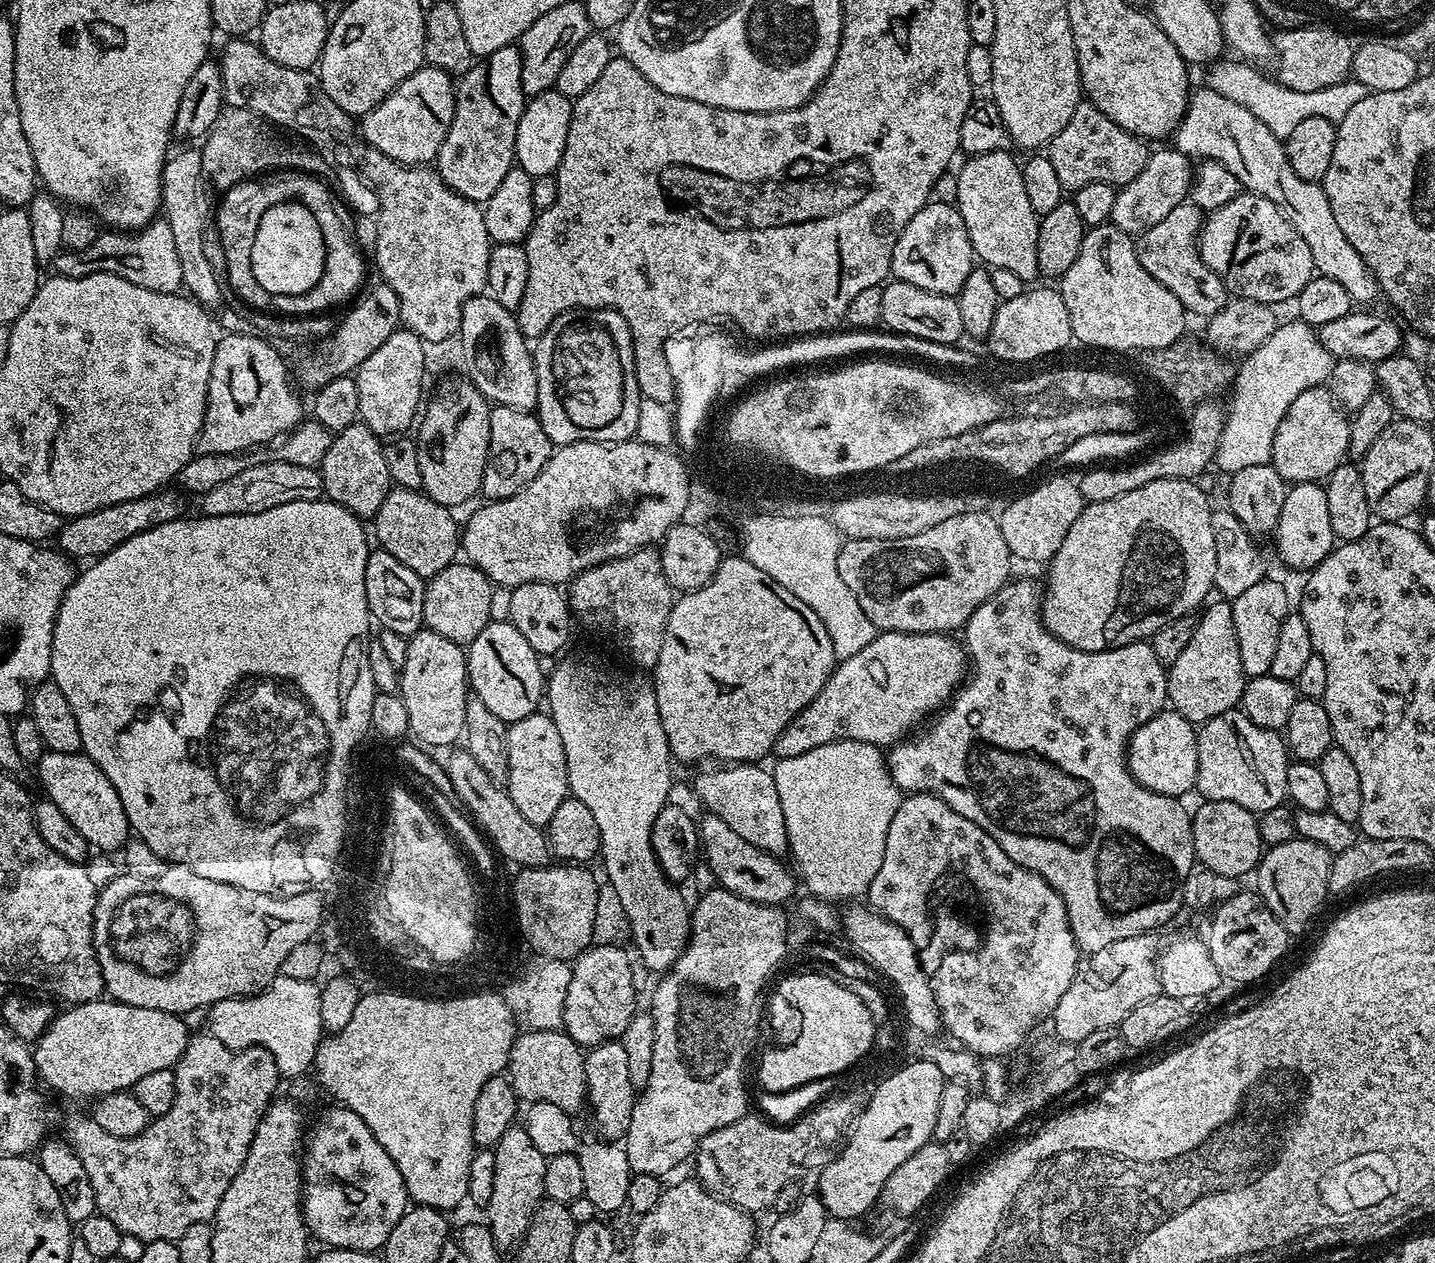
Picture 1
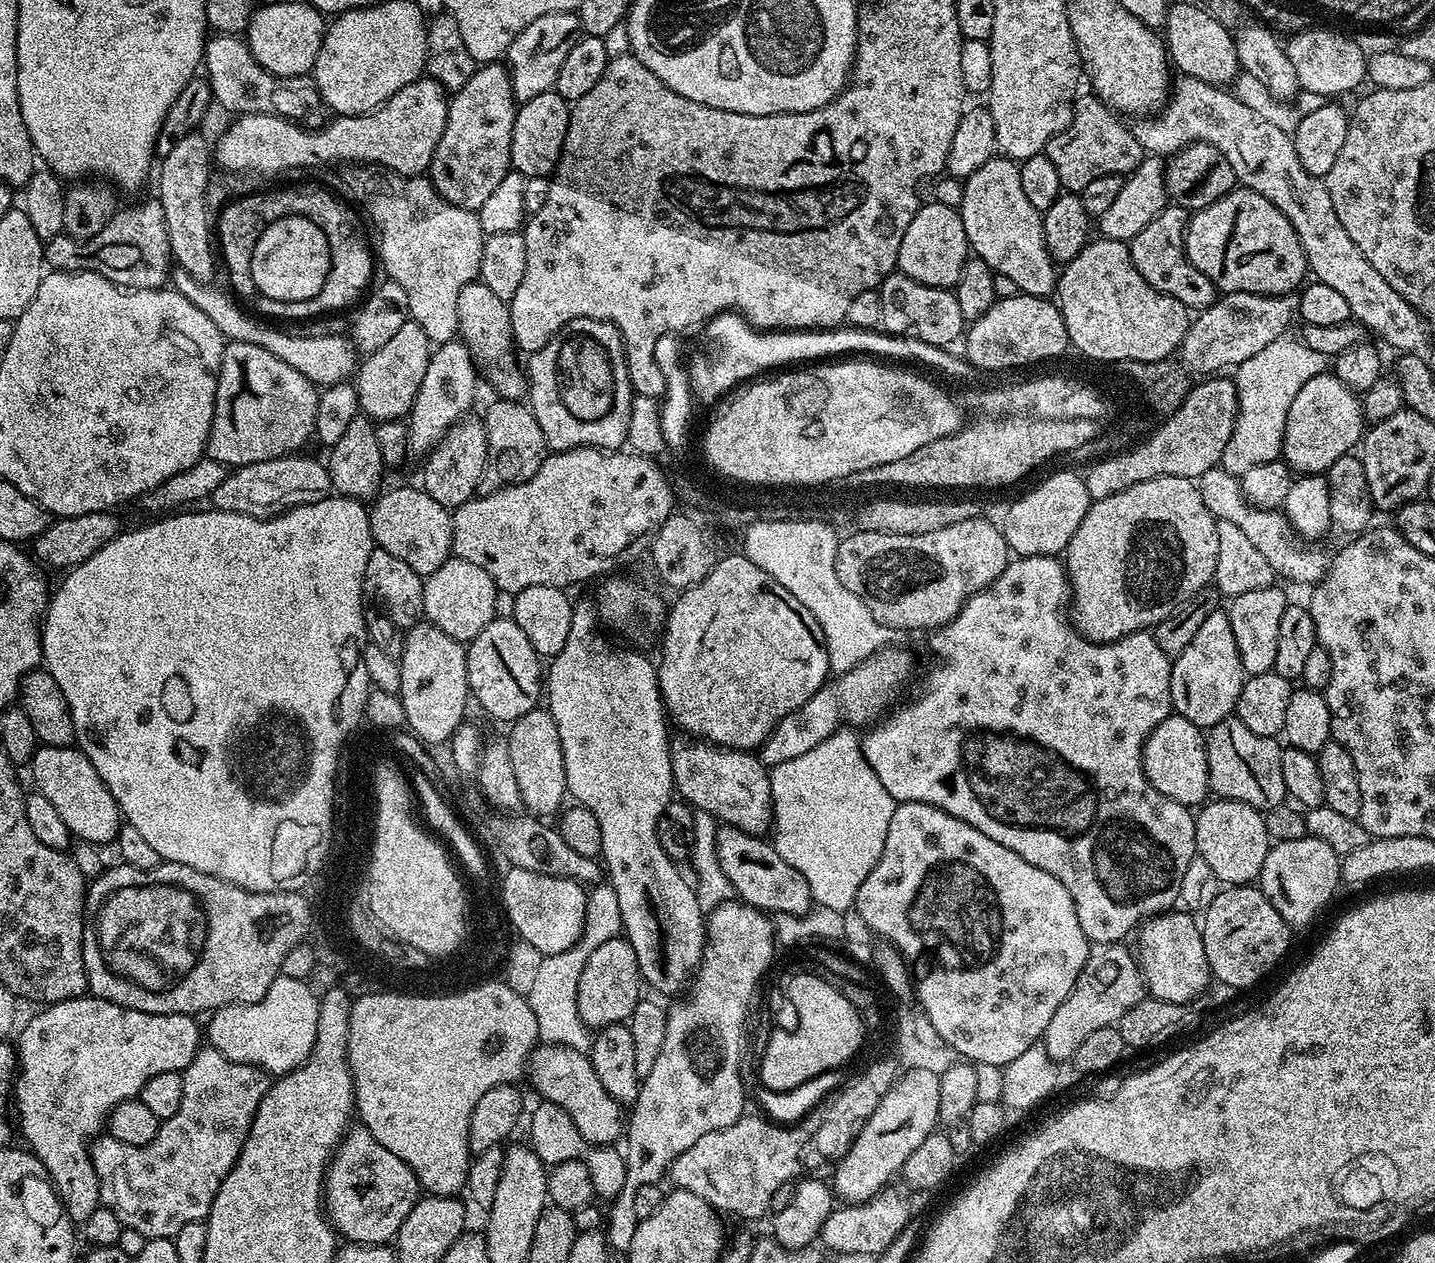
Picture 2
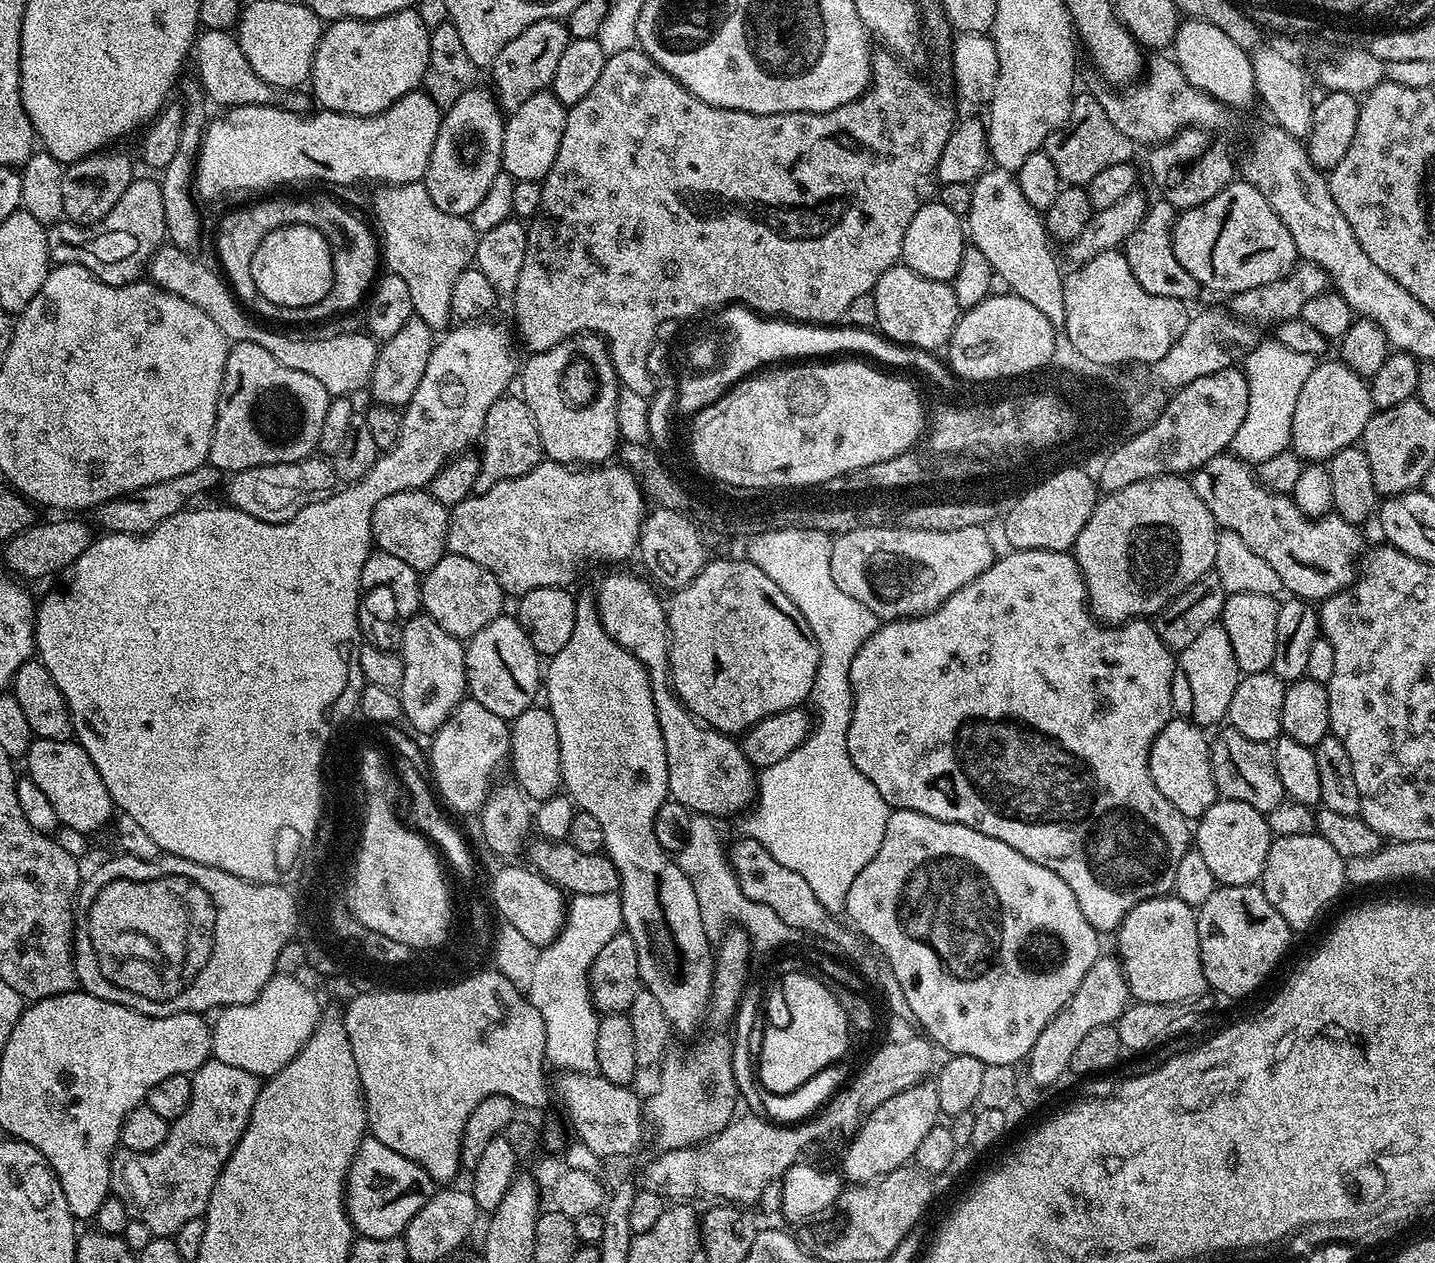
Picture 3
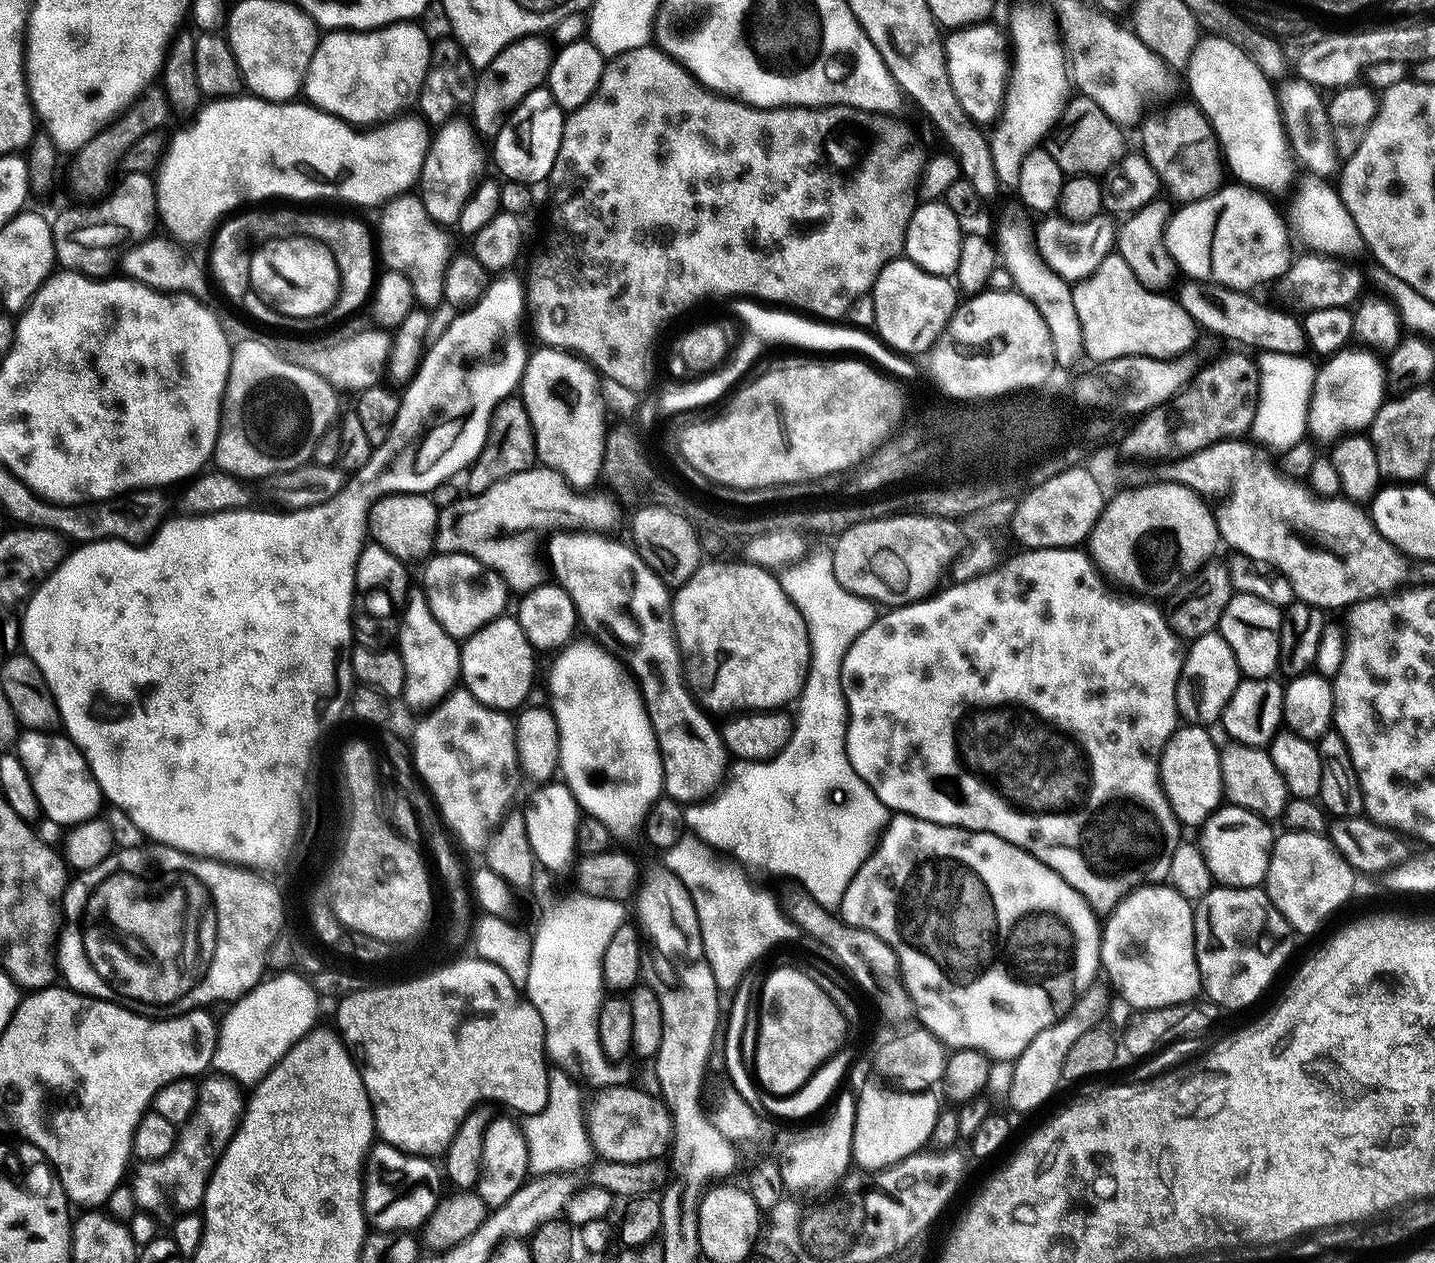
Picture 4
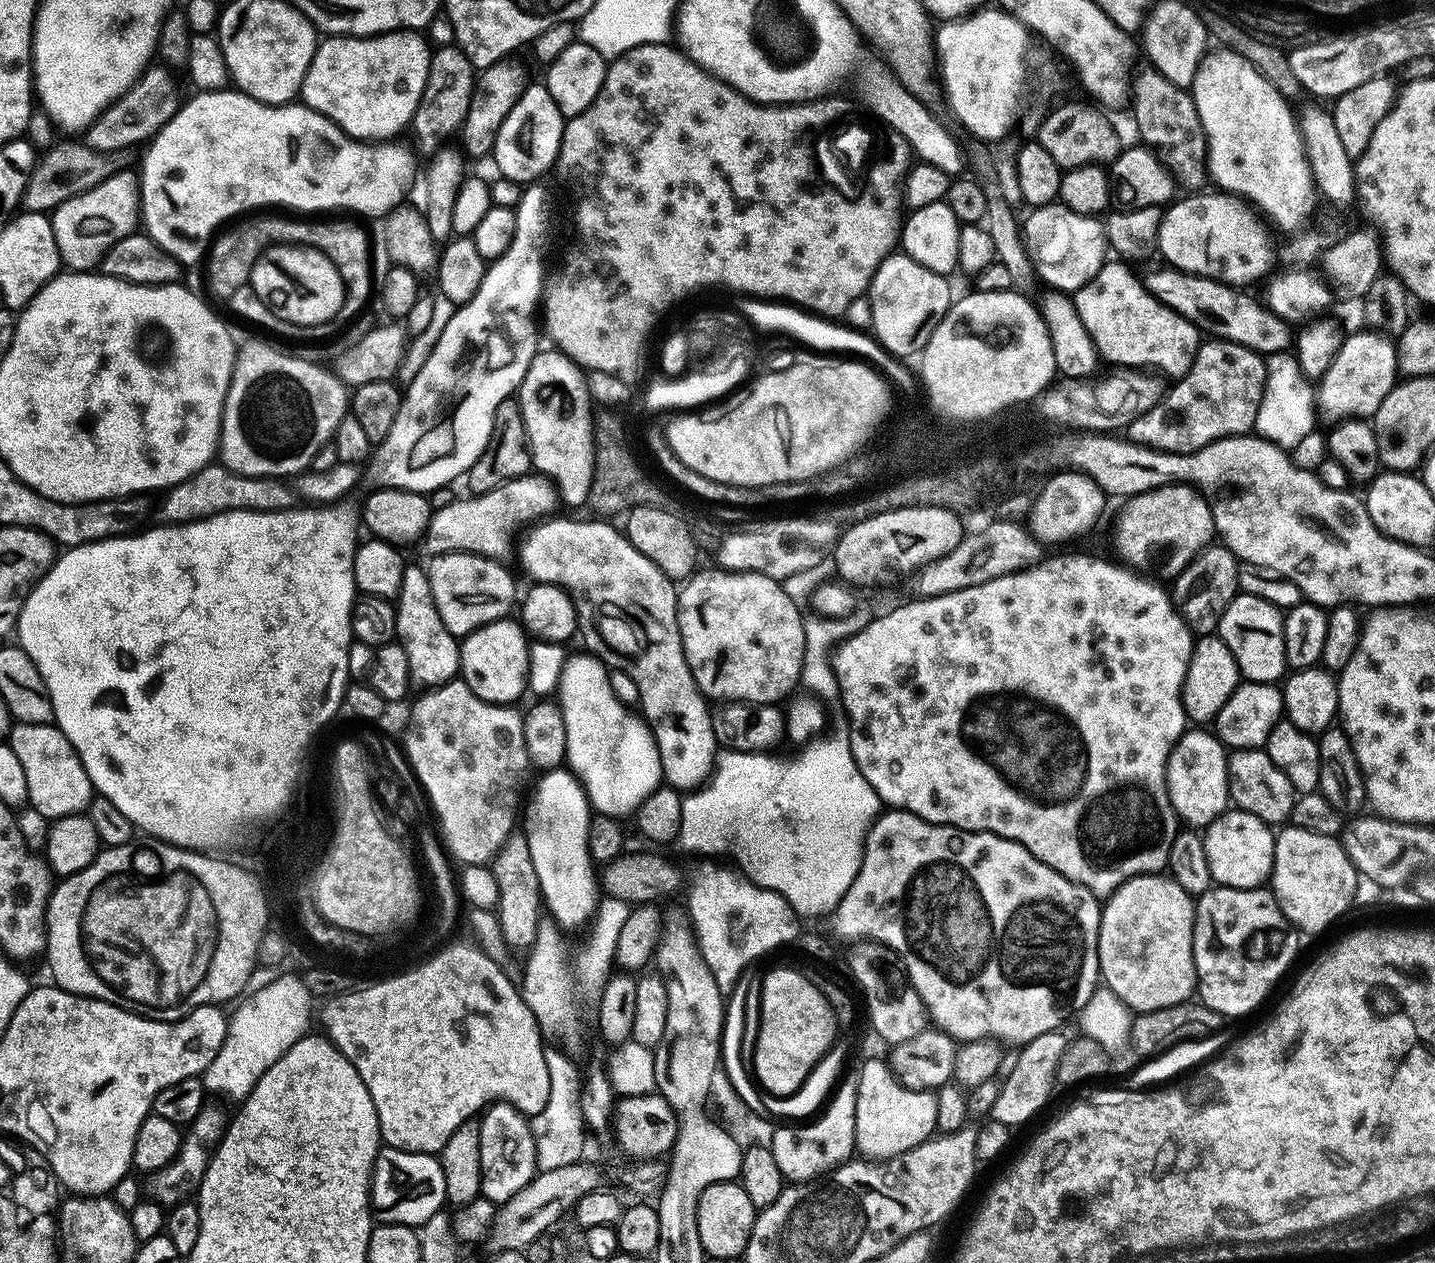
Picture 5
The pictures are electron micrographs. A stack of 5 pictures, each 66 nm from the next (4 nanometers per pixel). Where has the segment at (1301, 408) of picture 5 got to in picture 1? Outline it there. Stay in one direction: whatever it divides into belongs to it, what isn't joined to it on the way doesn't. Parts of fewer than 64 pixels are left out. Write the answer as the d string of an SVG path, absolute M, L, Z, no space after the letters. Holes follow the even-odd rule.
M1292 318L1289 324L1281 323L1270 334L1264 344L1243 357L1244 365L1236 376L1236 389L1232 392L1232 405L1227 405L1224 418L1222 438L1218 442L1218 450L1214 461L1215 467L1220 467L1225 474L1243 470L1245 466L1262 466L1272 458L1272 443L1274 434L1294 398L1316 385L1323 385L1328 379L1334 363L1334 357L1322 346L1319 335L1309 330L1303 320Z

